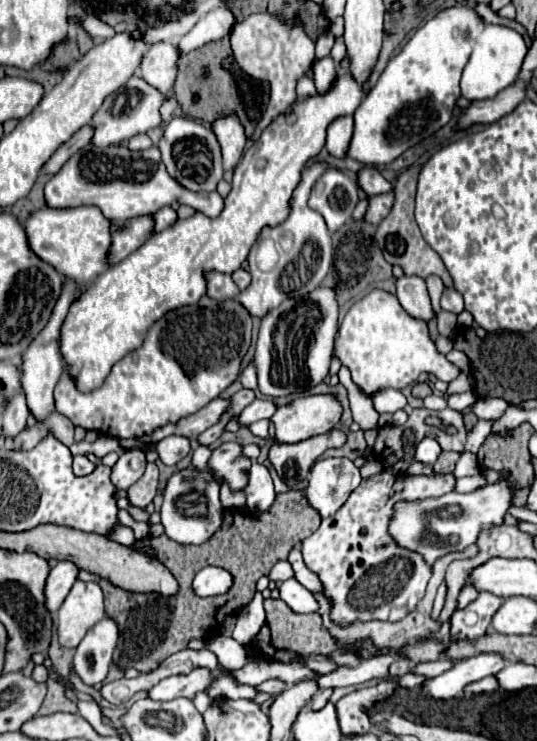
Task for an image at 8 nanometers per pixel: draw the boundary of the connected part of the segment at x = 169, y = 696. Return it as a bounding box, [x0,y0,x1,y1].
[149,668,215,700]

